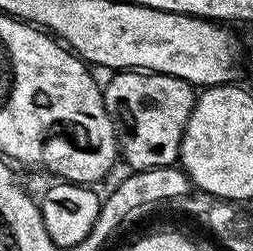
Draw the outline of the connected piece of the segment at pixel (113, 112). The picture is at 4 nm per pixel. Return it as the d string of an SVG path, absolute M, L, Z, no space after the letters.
M125 70L111 75L103 87L104 107L116 129L119 153L129 162L132 170L149 170L173 165L179 159L180 145L192 106L196 103L194 88L188 82L165 74L149 74L138 70Z

